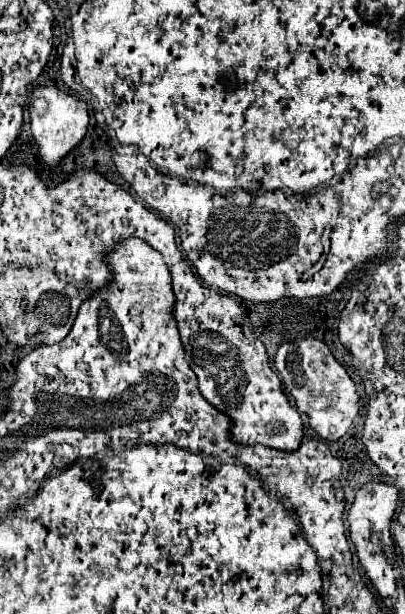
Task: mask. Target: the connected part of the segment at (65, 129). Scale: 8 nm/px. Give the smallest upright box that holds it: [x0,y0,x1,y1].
[29,85,89,167]

